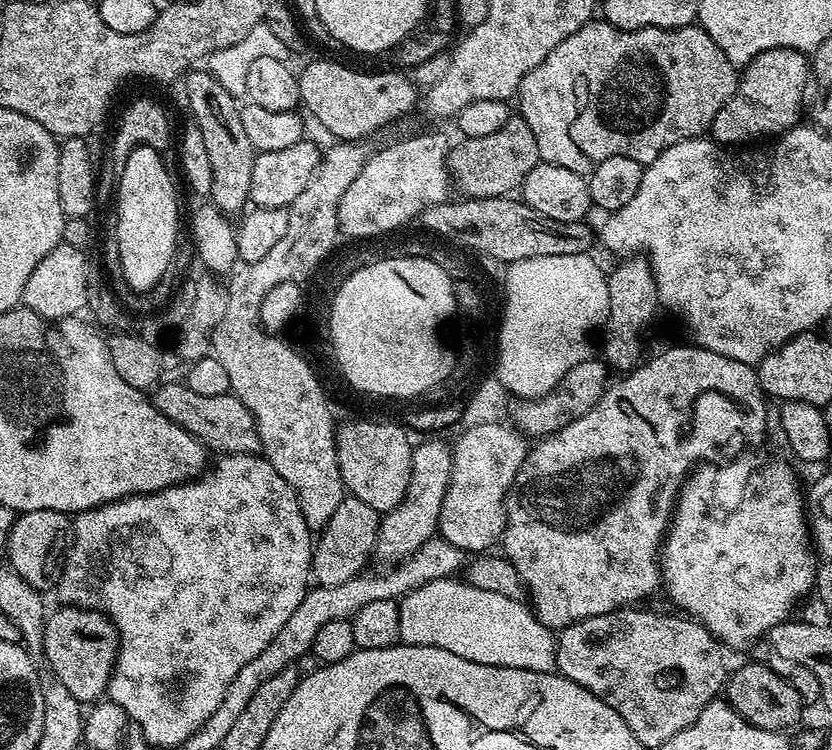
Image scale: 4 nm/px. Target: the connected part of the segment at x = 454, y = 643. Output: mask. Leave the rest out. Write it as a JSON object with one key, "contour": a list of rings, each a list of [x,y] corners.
{"contour":[[[447,578],[430,581],[412,589],[399,601],[400,637],[405,644],[421,648],[441,648],[479,664],[493,664],[499,668],[525,668],[531,672],[552,672],[556,668],[557,641],[535,615],[519,600],[482,590],[467,582]]]}

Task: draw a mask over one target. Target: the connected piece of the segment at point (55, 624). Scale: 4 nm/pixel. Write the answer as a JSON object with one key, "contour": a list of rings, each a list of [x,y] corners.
{"contour":[[[60,606],[57,607],[57,612],[47,617],[46,623],[44,625],[44,646],[42,649],[42,656],[48,659],[48,664],[50,667],[51,675],[58,678],[58,682],[62,682],[62,686],[66,686],[66,690],[70,690],[70,694],[74,694],[74,698],[81,702],[96,702],[101,699],[108,691],[108,681],[111,680],[113,671],[116,667],[116,653],[118,651],[118,633],[112,626],[112,621],[108,619],[107,616],[95,611],[89,610],[87,608],[77,608],[75,606]]]}

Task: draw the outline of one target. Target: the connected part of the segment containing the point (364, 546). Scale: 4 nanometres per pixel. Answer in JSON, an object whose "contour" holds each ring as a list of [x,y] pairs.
{"contour":[[[351,494],[345,495],[338,510],[330,514],[330,522],[319,529],[316,549],[310,552],[310,576],[322,587],[339,587],[365,571],[364,563],[373,555],[376,532],[379,530],[378,514],[366,502]]]}

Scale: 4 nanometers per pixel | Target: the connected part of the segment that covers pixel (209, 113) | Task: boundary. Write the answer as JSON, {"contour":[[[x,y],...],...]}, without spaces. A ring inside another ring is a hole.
{"contour":[[[191,69],[185,75],[184,83],[186,82],[188,102],[194,114],[193,121],[202,130],[206,154],[210,157],[210,200],[224,215],[239,215],[245,211],[250,200],[250,174],[257,153],[246,136],[246,126],[240,117],[241,107],[237,99],[222,86],[220,80],[213,76],[209,69],[198,69]]]}

